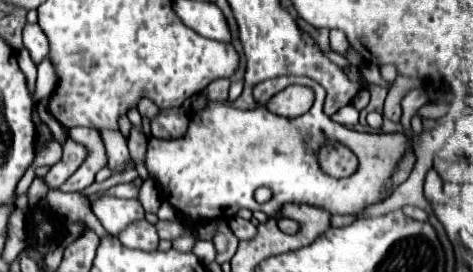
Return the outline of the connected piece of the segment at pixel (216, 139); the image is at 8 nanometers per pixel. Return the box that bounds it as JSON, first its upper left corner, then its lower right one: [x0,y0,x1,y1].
[146,76,406,230]

